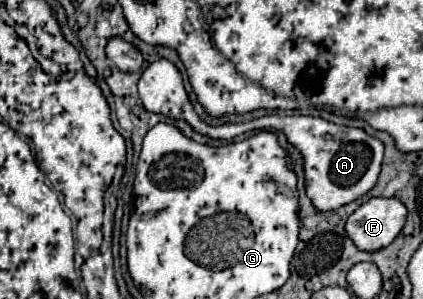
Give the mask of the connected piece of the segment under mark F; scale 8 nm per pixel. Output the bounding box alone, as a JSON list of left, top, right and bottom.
[344,198,406,252]

